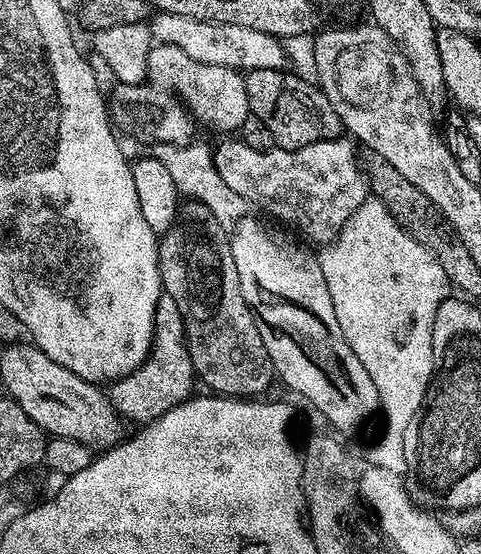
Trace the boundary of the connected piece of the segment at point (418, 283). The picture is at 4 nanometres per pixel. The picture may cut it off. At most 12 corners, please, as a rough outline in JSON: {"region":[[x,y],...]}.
{"region":[[366,198],[320,249],[347,346],[379,389],[369,460],[404,473],[450,295]]}

